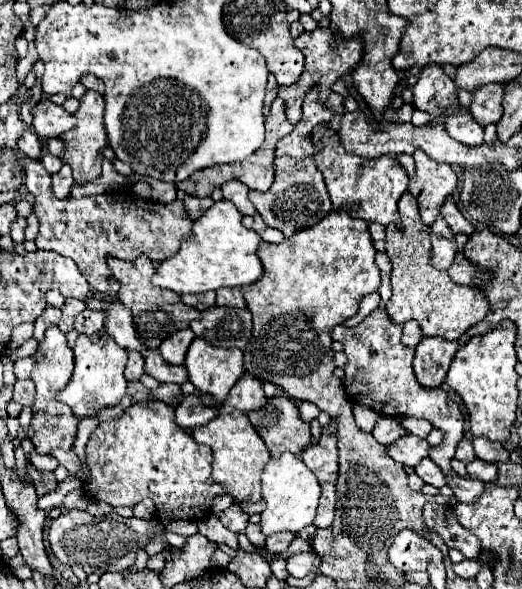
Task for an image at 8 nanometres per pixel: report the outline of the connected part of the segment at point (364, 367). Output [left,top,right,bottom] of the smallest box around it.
[332,252,484,504]

